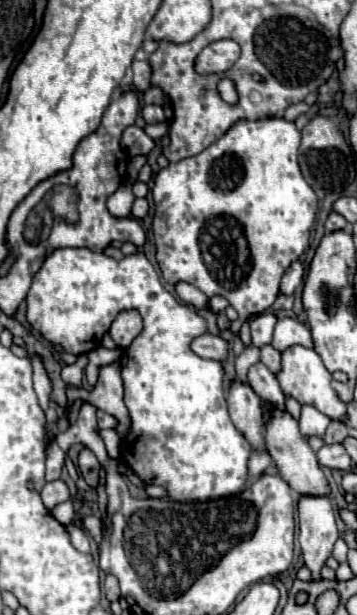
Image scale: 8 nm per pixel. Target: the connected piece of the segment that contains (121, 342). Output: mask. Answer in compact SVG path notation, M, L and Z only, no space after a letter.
M129 310L129 312L121 312L115 318L113 326L109 328L109 336L115 340L117 346L127 348L135 340L135 336L139 336L141 330L143 330L141 316L135 310Z

